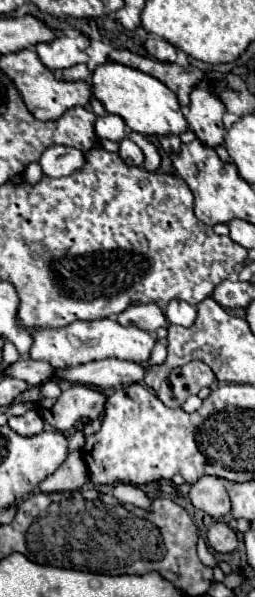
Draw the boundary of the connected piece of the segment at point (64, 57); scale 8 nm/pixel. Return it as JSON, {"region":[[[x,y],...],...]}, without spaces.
{"region":[[[83,34],[75,38],[59,36],[53,42],[37,44],[35,52],[49,70],[59,70],[59,68],[71,68],[75,64],[87,62],[87,54],[85,54],[87,46],[89,46],[89,38]]]}

